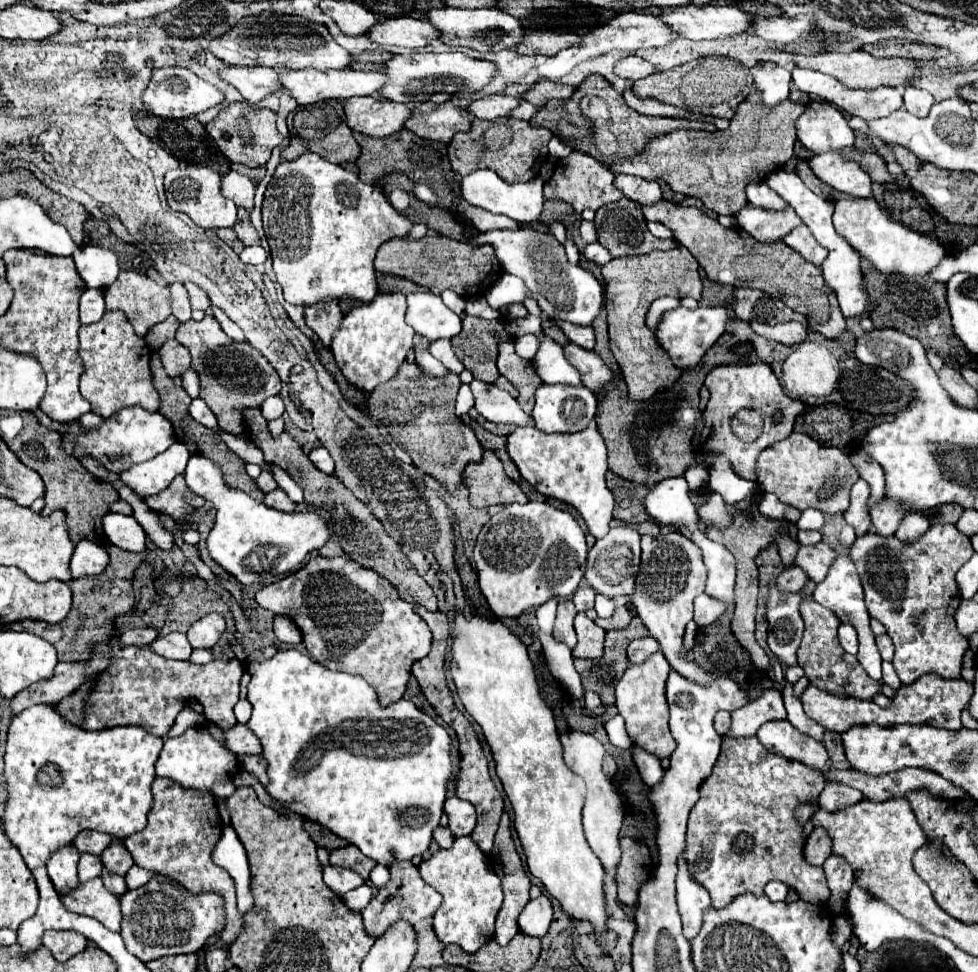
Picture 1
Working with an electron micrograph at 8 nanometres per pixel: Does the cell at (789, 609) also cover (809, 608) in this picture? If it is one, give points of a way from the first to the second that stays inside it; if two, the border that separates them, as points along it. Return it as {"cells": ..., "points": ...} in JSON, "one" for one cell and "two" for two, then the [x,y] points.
{"cells":"two","points":[[798,649],[800,644],[802,644],[802,636],[804,636],[804,628],[806,628],[804,620],[802,620],[802,614],[800,614],[801,593]]}

